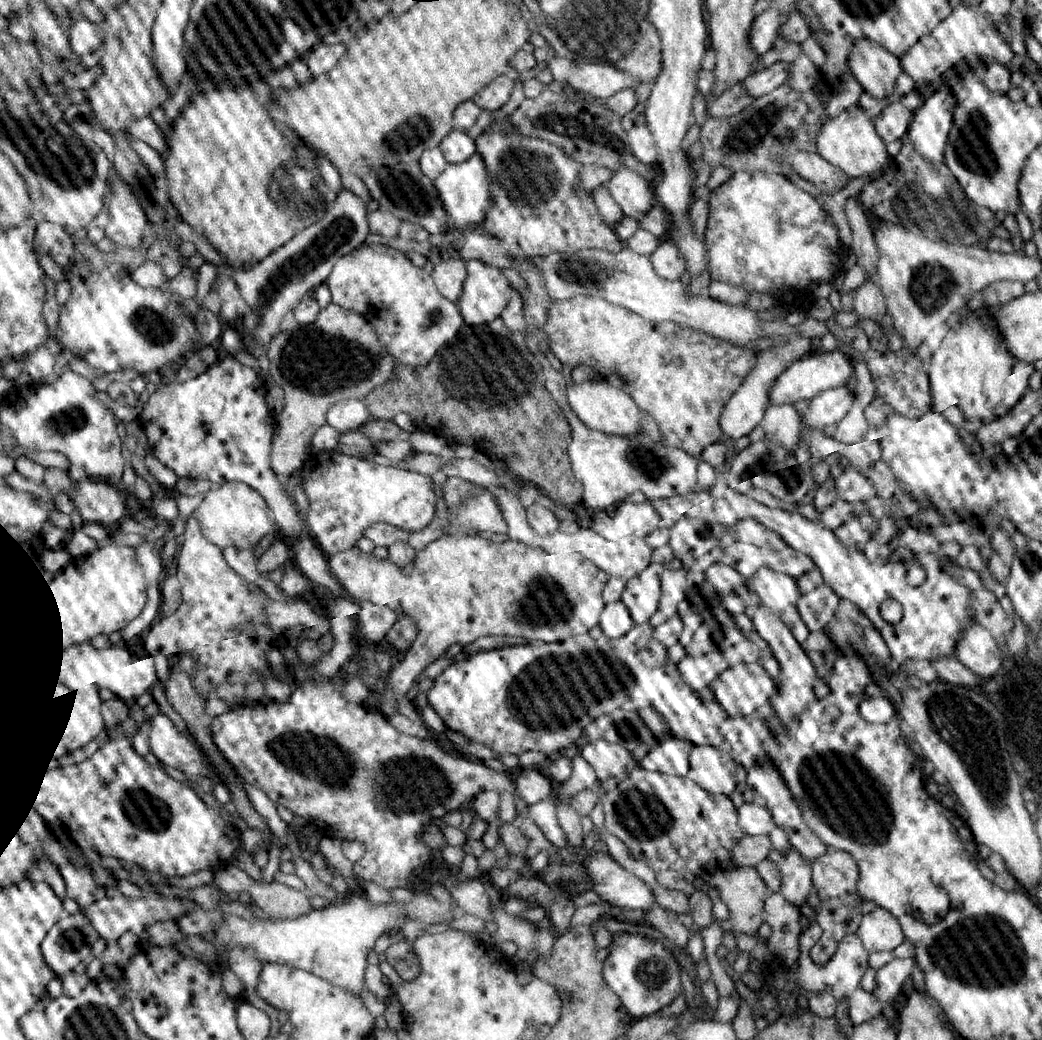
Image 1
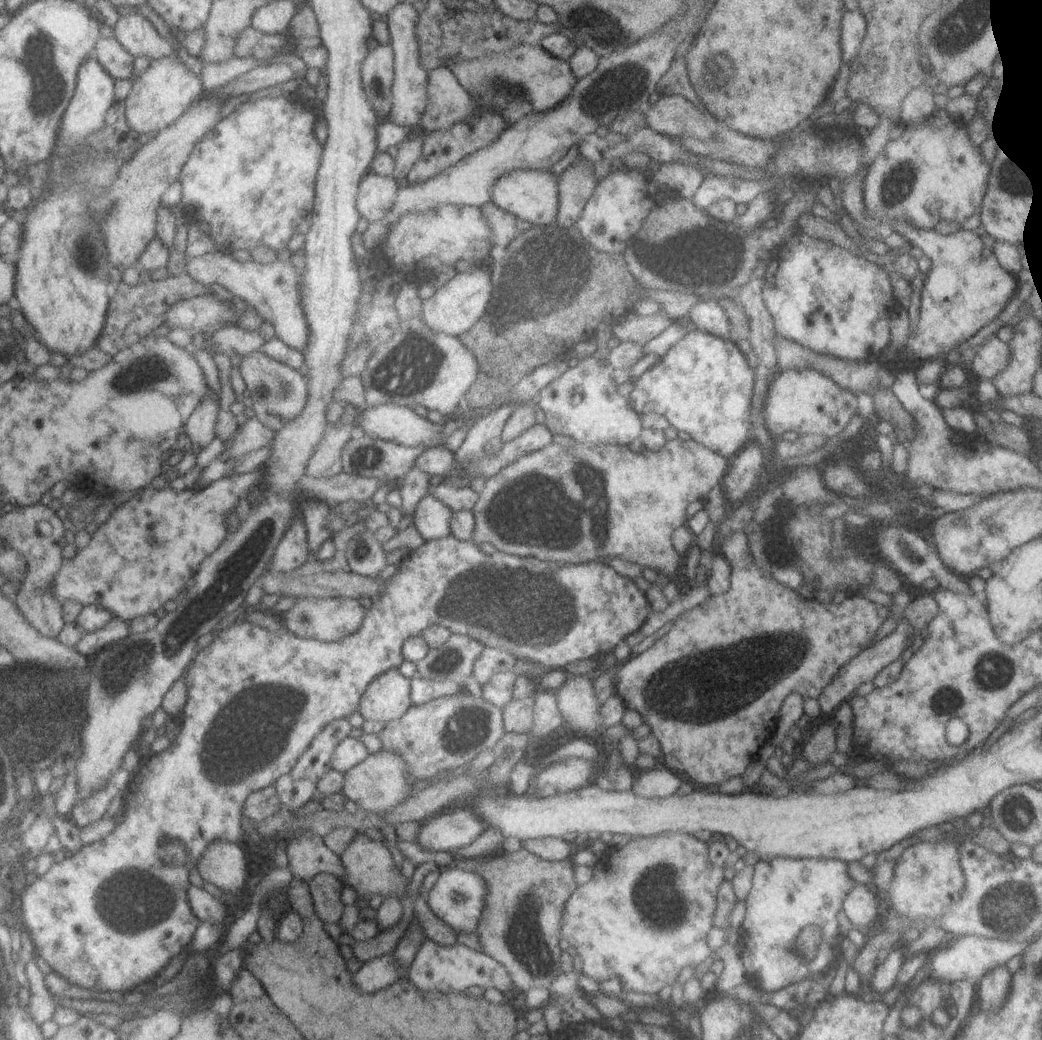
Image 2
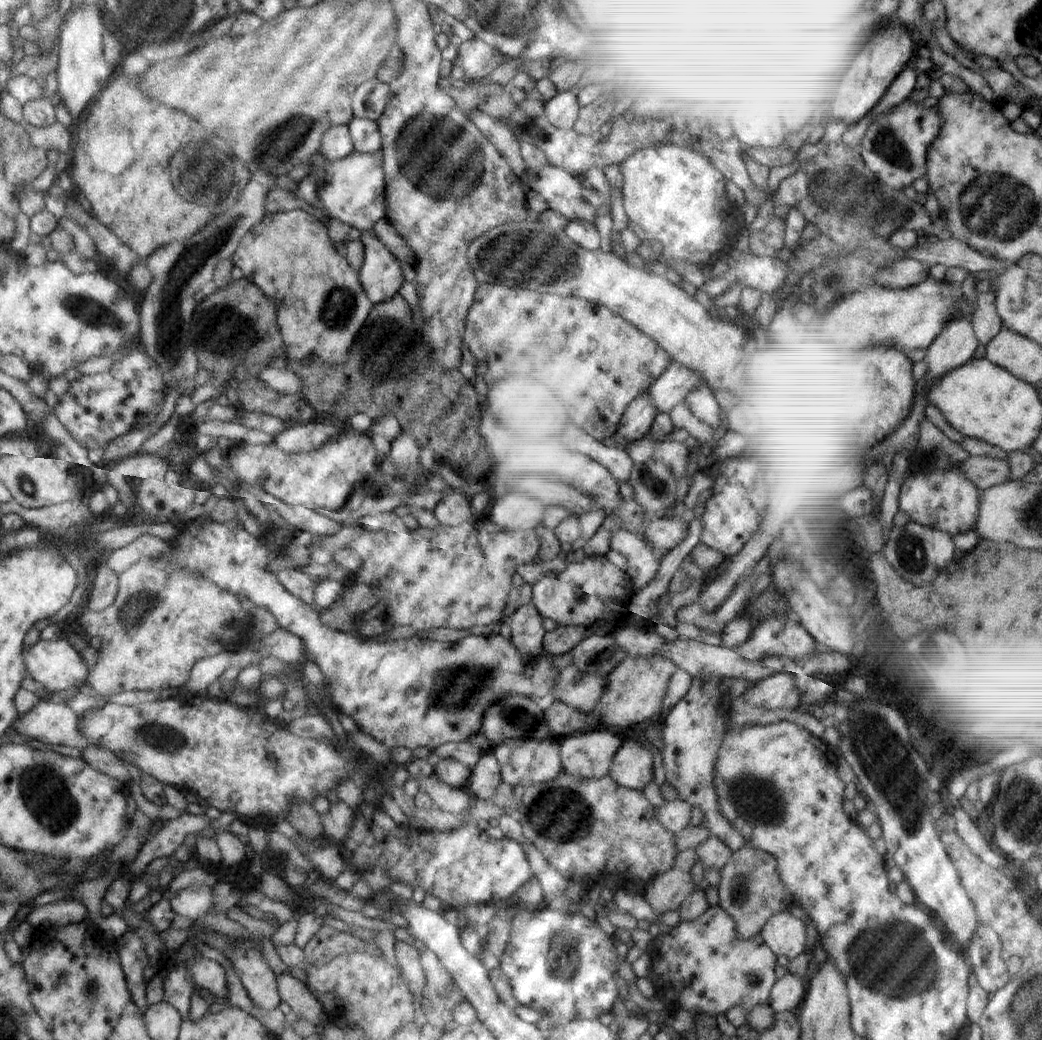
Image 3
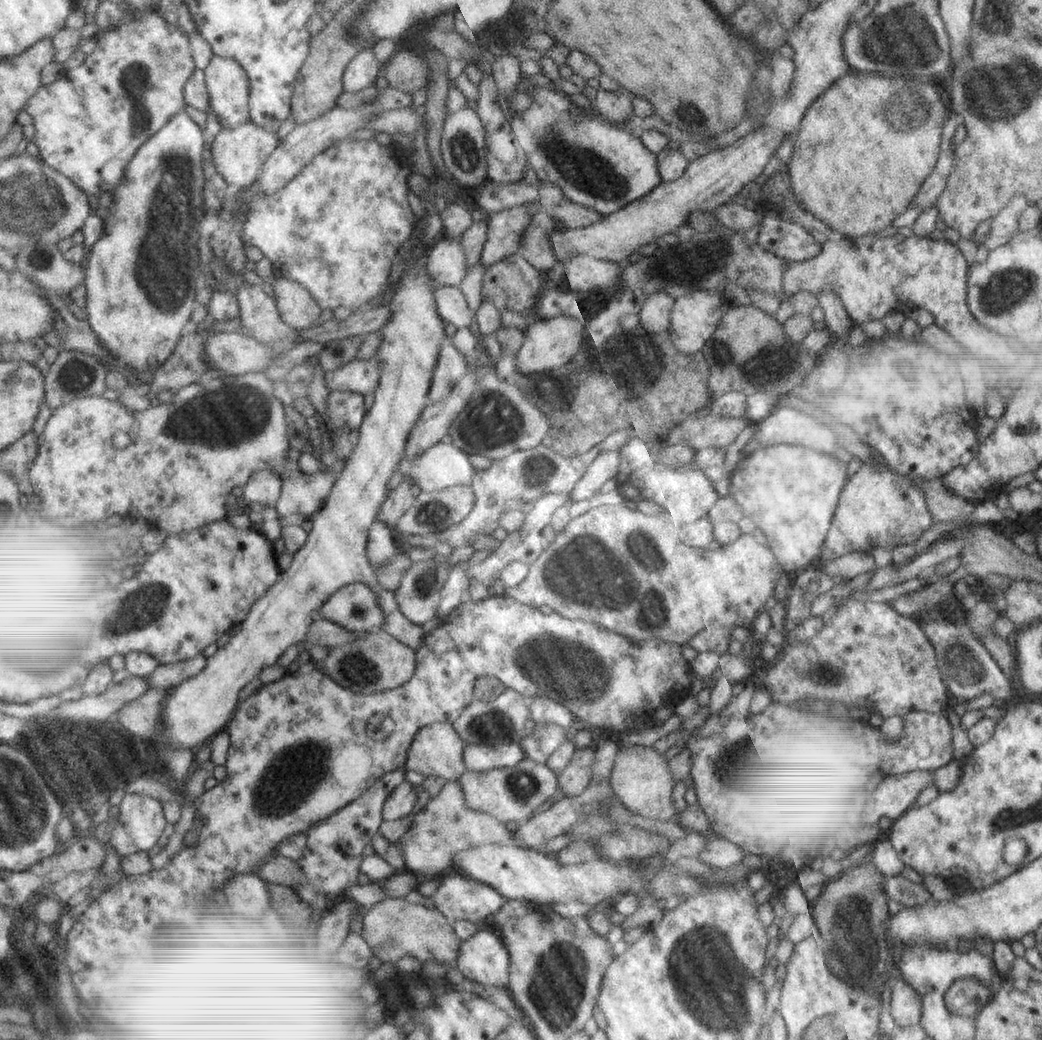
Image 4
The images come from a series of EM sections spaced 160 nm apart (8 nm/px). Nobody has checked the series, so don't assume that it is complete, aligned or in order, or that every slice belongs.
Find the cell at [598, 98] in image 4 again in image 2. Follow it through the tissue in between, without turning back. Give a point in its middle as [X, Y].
[510, 3]

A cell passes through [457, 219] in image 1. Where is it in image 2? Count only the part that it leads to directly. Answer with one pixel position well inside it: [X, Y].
[526, 81]

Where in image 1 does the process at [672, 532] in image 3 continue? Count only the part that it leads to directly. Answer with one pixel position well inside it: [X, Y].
[752, 532]

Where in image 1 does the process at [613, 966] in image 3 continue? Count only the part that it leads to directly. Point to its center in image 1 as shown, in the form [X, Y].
[646, 976]

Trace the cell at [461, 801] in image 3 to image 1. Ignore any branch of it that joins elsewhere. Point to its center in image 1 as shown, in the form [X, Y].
[341, 766]

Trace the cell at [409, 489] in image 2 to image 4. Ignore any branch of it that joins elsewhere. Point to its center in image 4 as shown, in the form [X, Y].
[524, 476]

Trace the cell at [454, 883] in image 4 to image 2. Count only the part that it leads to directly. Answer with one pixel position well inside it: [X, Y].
[458, 829]

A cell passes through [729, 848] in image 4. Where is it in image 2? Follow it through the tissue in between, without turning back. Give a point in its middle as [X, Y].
[662, 784]

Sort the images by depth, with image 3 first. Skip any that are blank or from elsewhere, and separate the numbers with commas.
3, 1, 2, 4

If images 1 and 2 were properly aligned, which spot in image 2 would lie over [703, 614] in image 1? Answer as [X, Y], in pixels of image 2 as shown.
[377, 540]

